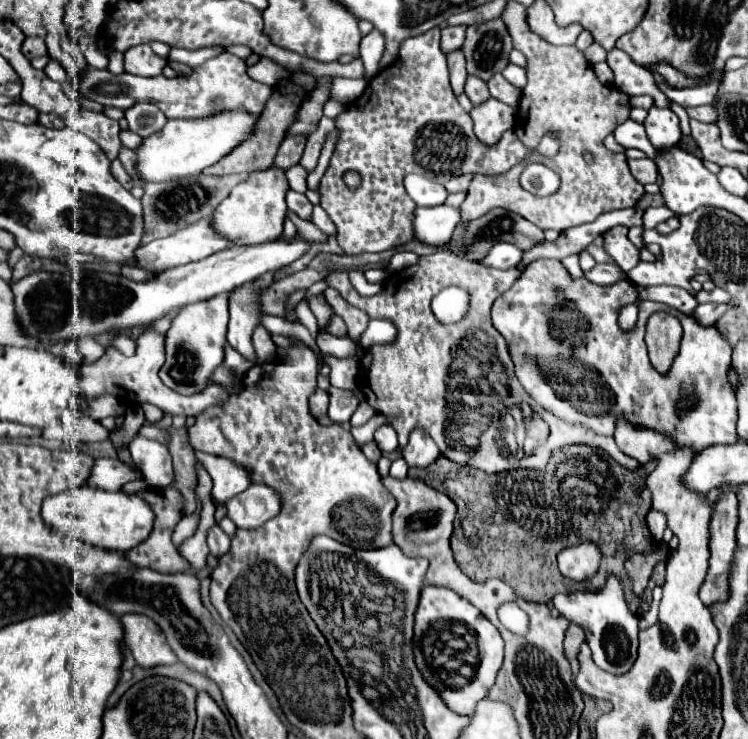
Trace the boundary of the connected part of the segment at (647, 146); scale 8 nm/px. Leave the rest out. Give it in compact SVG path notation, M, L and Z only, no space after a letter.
M625 120L623 124L617 126L617 130L613 134L615 134L619 144L623 144L625 148L639 148L647 154L647 158L651 158L655 162L657 148L653 148L653 144L649 142L643 124L637 124L633 120Z

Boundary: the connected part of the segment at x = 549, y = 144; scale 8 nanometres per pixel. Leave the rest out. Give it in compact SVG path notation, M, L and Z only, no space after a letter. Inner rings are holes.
M545 136L537 148L539 154L545 154L545 156L553 156L553 152L557 152L559 144L557 144L557 138L555 136Z

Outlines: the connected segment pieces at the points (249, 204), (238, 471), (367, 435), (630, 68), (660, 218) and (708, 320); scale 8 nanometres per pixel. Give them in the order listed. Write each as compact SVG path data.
M271 166L267 170L251 172L245 184L239 184L231 194L217 206L213 214L213 228L227 236L233 244L259 244L265 240L275 240L283 234L283 220L287 216L285 194L289 190L285 170Z
M195 452L195 458L203 464L203 468L213 478L211 494L217 502L225 504L229 498L237 496L239 492L251 486L251 478L241 464L235 464L233 460L227 458L203 454L203 452Z
M375 414L375 416L373 416L369 422L365 422L363 426L351 428L351 434L353 434L353 438L357 440L357 444L363 446L365 442L371 442L371 440L373 440L373 432L375 432L379 426L383 426L383 424L387 424L387 418L381 416L381 414Z
M613 48L613 52L607 54L607 64L615 74L615 86L623 92L629 92L631 96L649 94L655 98L655 106L667 108L669 98L655 86L655 80L651 72L631 60L629 54L625 54L619 48Z
M665 206L645 208L645 212L643 212L643 226L645 228L655 228L659 222L665 222L671 216L673 216L673 212L669 212L669 208L665 208Z
M707 302L707 304L697 304L697 308L693 310L693 318L701 324L701 326L715 326L715 322L721 318L721 312L725 312L727 308L731 308L731 306L727 306L727 304L715 304L715 302Z

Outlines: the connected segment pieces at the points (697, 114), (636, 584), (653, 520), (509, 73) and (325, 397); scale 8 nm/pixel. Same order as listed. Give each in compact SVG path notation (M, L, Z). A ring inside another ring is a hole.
M711 104L697 106L697 108L685 108L685 110L687 110L689 118L695 118L699 122L713 122L717 118L717 112L715 112L715 108Z
M663 542L659 546L659 550L655 550L655 552L651 552L651 554L633 554L627 560L625 568L627 568L627 574L629 574L631 582L633 582L633 592L635 594L643 594L645 592L653 568L659 562L667 562L667 558L669 558L669 550L667 550L667 544Z
M651 510L651 512L647 514L647 526L649 526L653 538L655 538L657 542L661 542L663 530L667 528L667 518L665 518L665 514L663 514L663 512L657 512L657 510Z
M509 64L505 70L503 70L503 76L509 84L513 84L517 90L523 90L525 84L527 84L527 76L525 76L525 70L515 66L515 64Z
M317 390L311 398L309 398L309 406L311 406L311 414L319 424L329 424L329 416L327 416L327 404L329 404L329 394L323 390Z

